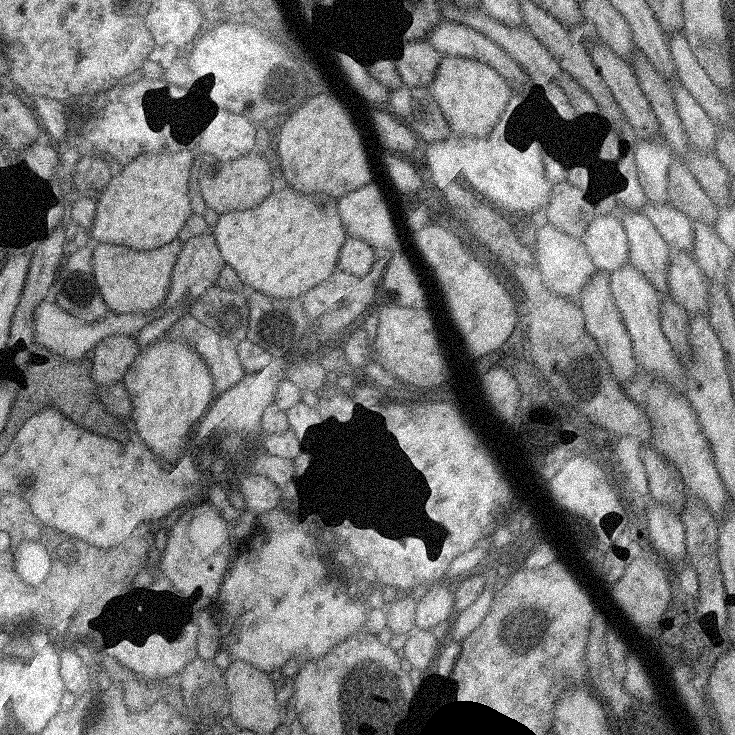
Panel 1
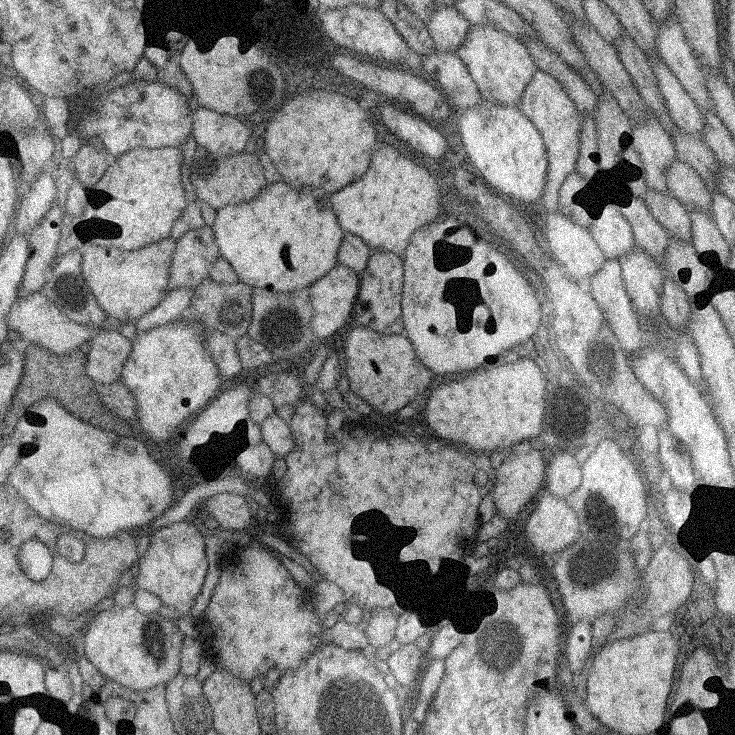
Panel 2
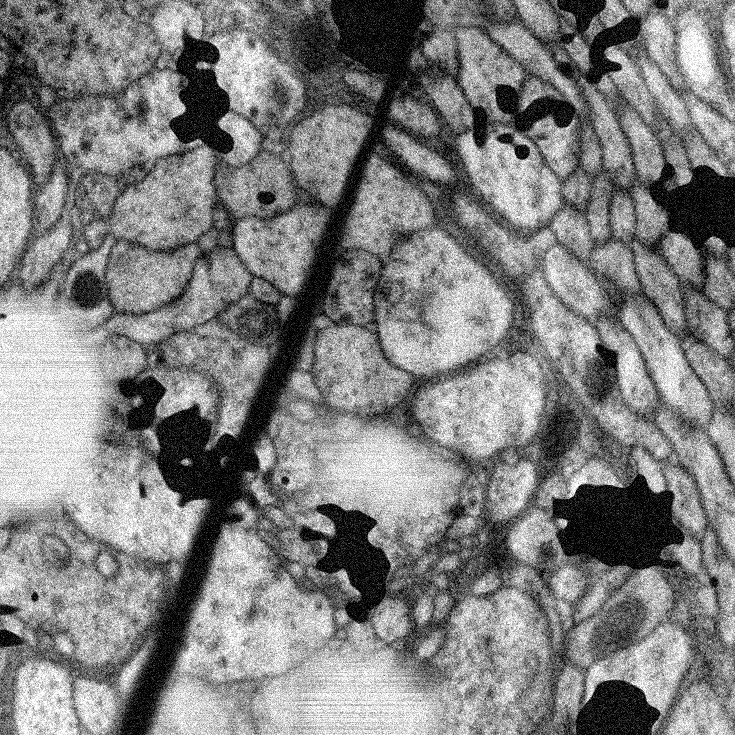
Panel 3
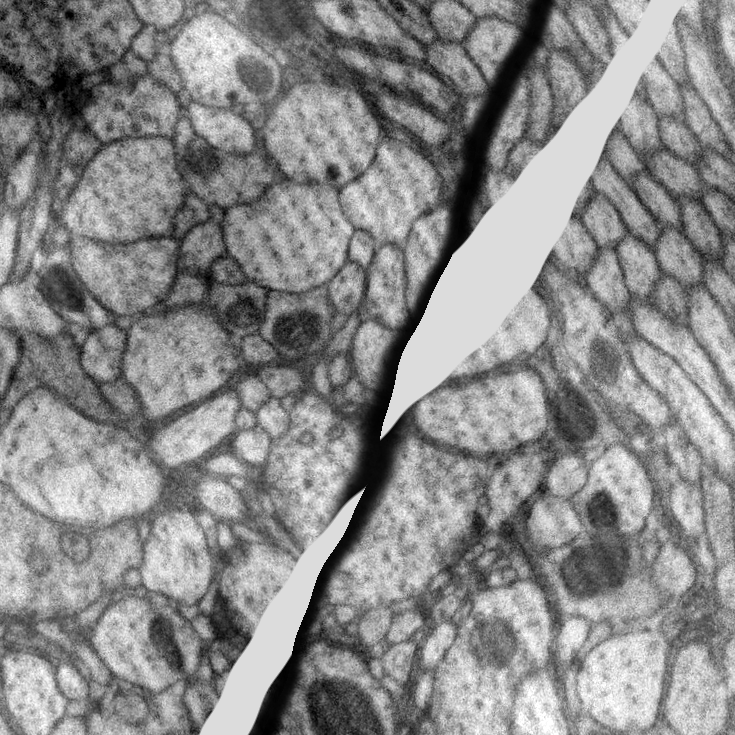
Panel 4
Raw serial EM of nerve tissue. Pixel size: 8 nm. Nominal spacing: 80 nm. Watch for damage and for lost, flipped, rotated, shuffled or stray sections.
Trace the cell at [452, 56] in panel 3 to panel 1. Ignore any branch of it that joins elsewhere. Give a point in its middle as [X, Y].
[418, 62]

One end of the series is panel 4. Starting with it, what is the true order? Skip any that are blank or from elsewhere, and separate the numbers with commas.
4, 2, 1, 3

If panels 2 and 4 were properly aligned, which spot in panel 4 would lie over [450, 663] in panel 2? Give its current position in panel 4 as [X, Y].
[444, 662]

